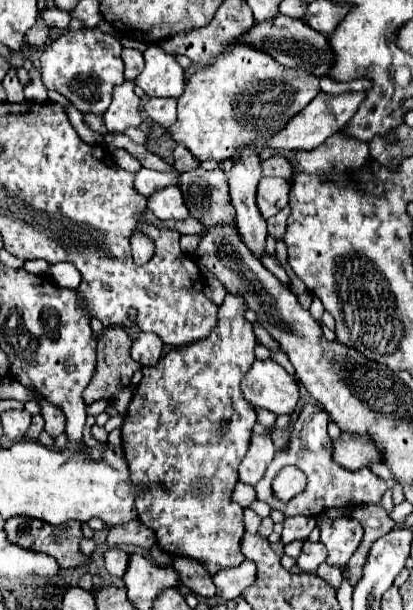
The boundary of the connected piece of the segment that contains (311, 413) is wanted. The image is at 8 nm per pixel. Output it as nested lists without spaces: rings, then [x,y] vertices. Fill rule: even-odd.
[[[305,405],[295,427],[291,433],[291,443],[285,447],[285,451],[279,451],[275,455],[275,459],[269,463],[263,479],[253,487],[257,493],[259,501],[265,501],[271,509],[281,511],[285,517],[291,515],[307,515],[307,517],[317,517],[319,513],[323,513],[325,509],[331,507],[341,507],[341,505],[363,505],[363,503],[377,503],[381,501],[387,485],[383,479],[379,479],[375,473],[371,473],[369,469],[365,471],[345,471],[343,467],[337,467],[337,463],[333,463],[333,459],[329,459],[329,447],[331,447],[331,437],[327,435],[327,423],[329,423],[329,415],[325,413],[325,409],[321,405]],[[293,465],[297,469],[301,469],[307,477],[307,487],[301,491],[301,495],[293,497],[291,501],[287,501],[285,505],[281,505],[279,499],[275,499],[271,483],[277,477],[277,473],[287,467]]]

